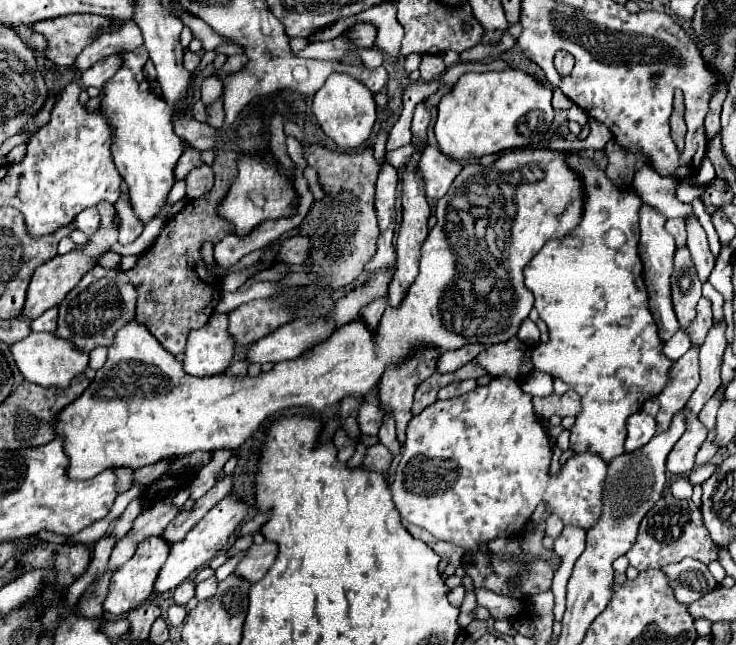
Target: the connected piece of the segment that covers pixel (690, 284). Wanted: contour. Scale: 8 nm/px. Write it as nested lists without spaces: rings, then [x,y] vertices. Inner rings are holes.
[[[677,249],[675,253],[671,293],[681,327],[689,327],[689,319],[695,319],[695,305],[701,297],[701,281],[693,269],[693,261],[687,249]]]

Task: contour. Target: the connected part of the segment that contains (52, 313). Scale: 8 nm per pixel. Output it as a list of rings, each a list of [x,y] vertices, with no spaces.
[[[59,307],[47,309],[41,317],[37,317],[37,321],[31,323],[31,329],[33,331],[49,331],[49,333],[53,333],[57,329],[57,309]]]

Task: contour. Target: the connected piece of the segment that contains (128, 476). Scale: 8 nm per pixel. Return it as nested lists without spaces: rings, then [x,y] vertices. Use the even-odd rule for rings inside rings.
[[[119,467],[117,469],[117,487],[119,487],[119,493],[123,493],[123,491],[127,491],[127,489],[131,489],[131,485],[133,485],[133,469],[129,469],[129,467]]]

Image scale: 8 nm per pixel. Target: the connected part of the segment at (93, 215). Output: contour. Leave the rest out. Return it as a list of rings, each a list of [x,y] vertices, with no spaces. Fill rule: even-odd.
[[[89,207],[89,209],[83,209],[77,217],[75,217],[75,227],[81,229],[85,235],[93,233],[99,225],[99,213],[97,213],[97,207]]]

